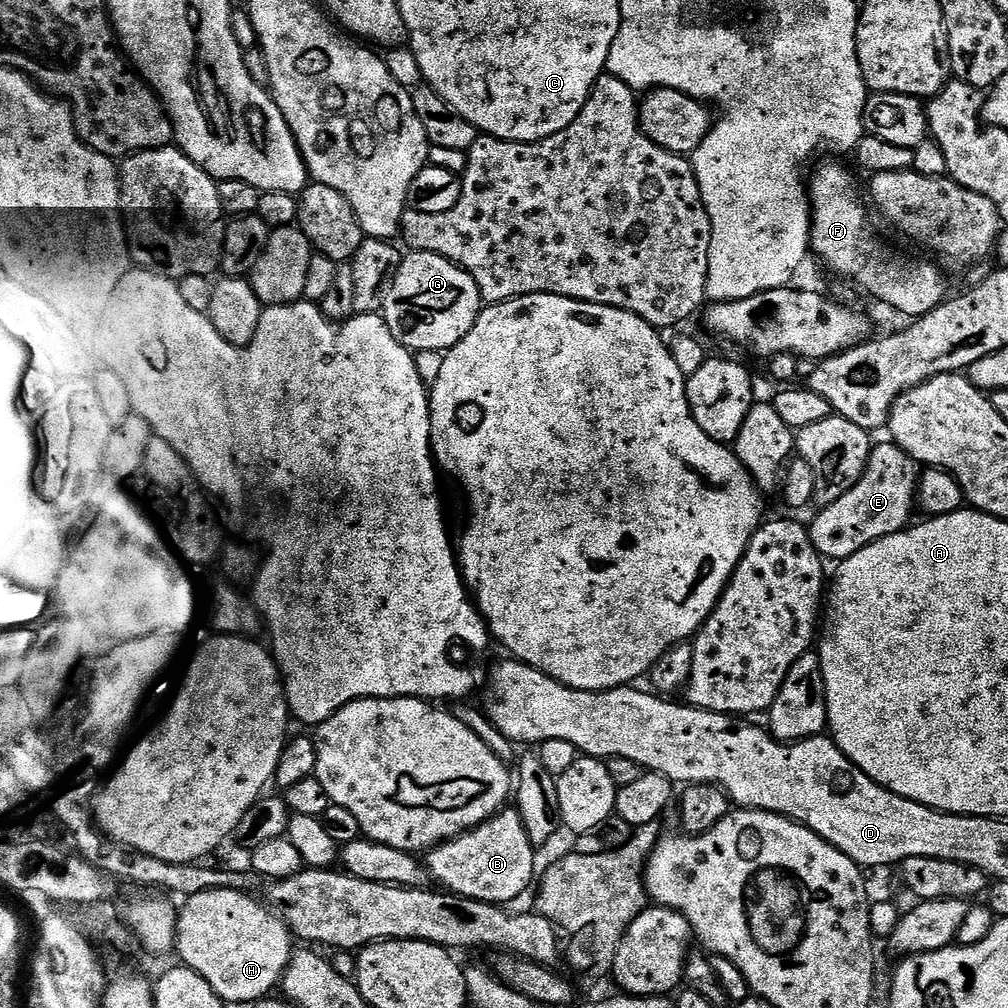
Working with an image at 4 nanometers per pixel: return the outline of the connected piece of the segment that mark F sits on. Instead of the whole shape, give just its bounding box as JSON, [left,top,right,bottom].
[810,164,946,318]

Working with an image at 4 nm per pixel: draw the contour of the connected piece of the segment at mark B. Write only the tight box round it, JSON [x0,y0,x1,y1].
[427,815,537,906]

